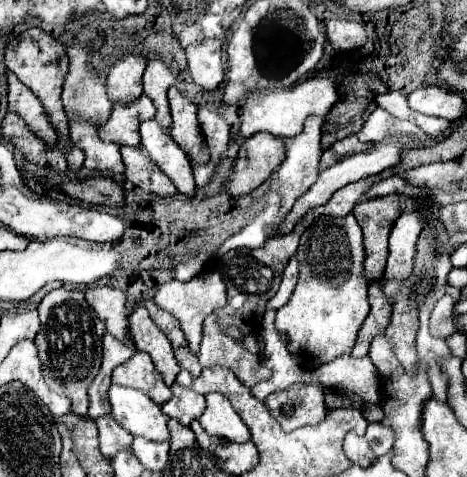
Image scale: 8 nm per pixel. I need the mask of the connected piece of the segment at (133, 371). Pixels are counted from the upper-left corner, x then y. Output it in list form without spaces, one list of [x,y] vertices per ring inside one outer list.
[[[136,352],[128,362],[116,366],[112,372],[112,382],[138,388],[160,406],[172,396],[172,390],[164,384],[160,372],[154,368],[146,352]]]

